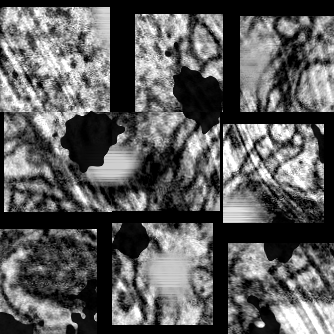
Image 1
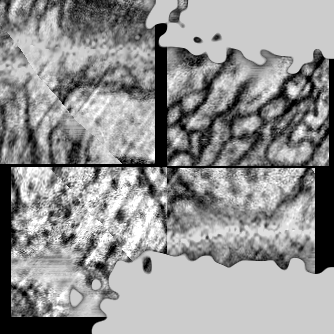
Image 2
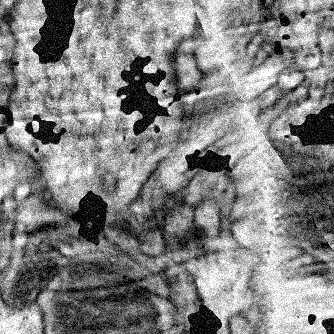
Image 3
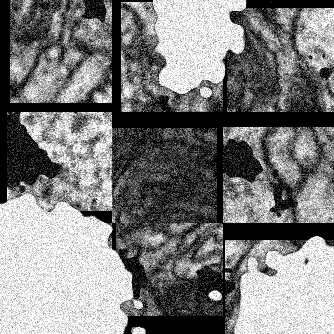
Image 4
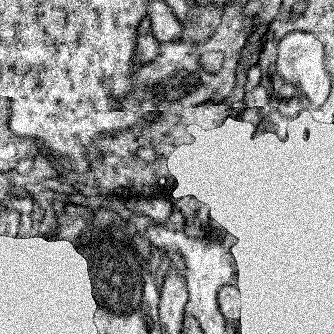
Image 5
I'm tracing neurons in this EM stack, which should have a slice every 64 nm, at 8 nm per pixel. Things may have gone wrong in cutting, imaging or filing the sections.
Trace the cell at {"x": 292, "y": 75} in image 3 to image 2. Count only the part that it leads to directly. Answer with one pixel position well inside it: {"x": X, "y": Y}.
{"x": 298, "y": 88}

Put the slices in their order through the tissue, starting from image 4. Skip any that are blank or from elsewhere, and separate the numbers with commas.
4, 2, 3, 1, 5

